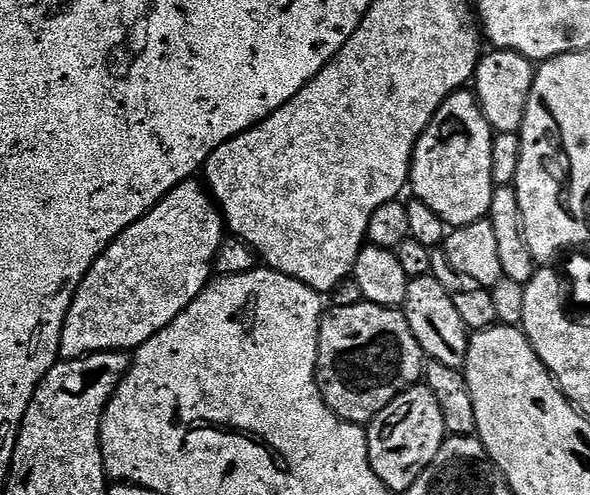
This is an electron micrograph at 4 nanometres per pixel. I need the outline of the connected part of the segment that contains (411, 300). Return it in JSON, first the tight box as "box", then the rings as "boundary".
{"box":[405,277,468,368],"boundary":[[[435,277],[412,279],[408,282],[405,314],[409,321],[409,329],[413,329],[413,337],[417,337],[428,360],[458,368],[466,364],[468,329],[457,313],[452,292],[447,292]]]}

